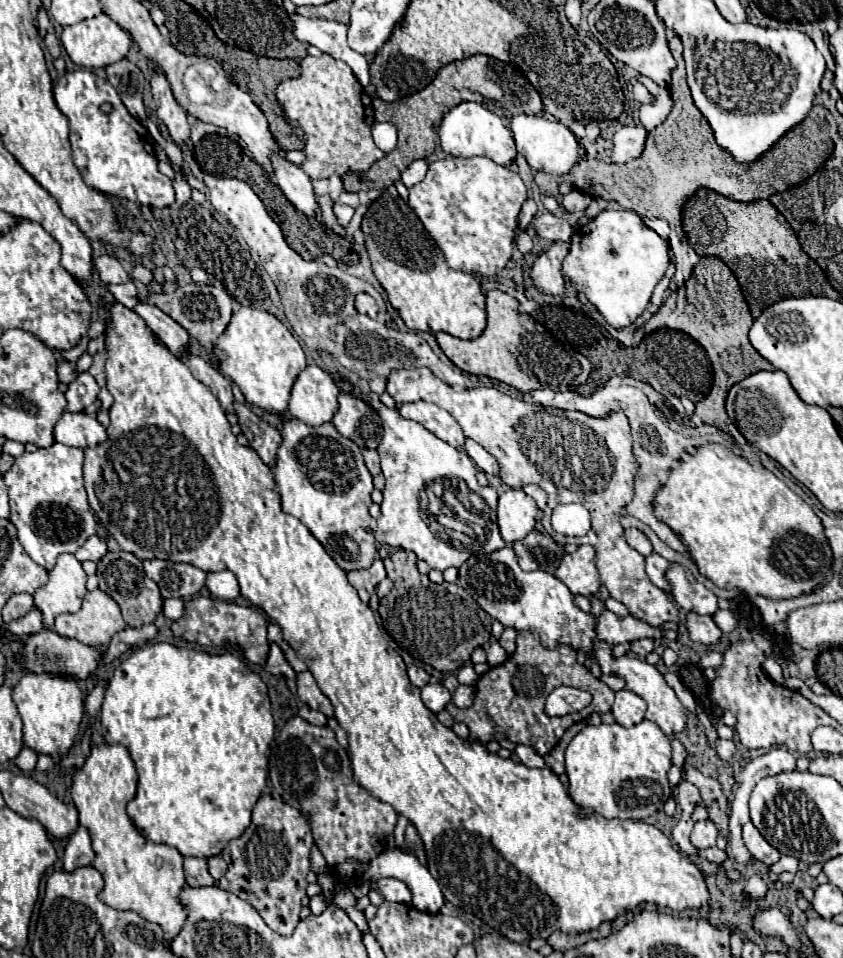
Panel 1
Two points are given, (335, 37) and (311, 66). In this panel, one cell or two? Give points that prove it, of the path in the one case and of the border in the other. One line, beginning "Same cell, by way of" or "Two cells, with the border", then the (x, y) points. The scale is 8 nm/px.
Two cells, with the border (324, 54), (331, 55), (334, 59), (347, 63), (364, 88)

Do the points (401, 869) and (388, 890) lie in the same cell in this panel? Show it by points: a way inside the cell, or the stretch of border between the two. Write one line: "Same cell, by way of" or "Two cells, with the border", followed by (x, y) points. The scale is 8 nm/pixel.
Two cells, with the border (377, 882), (388, 877), (404, 881), (412, 892), (411, 904)

